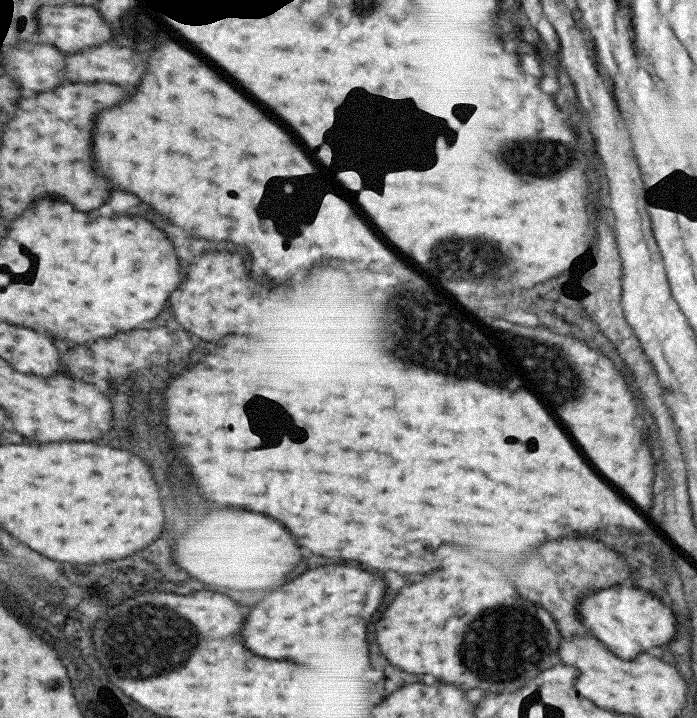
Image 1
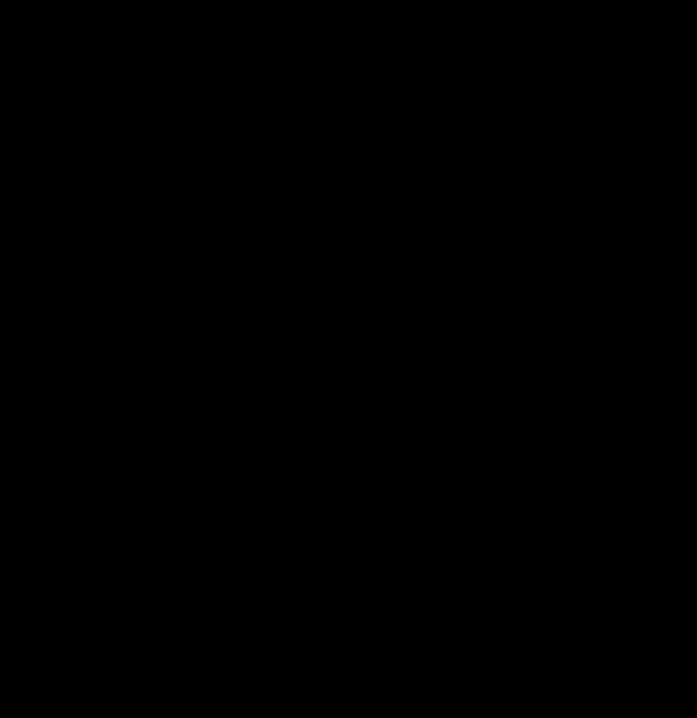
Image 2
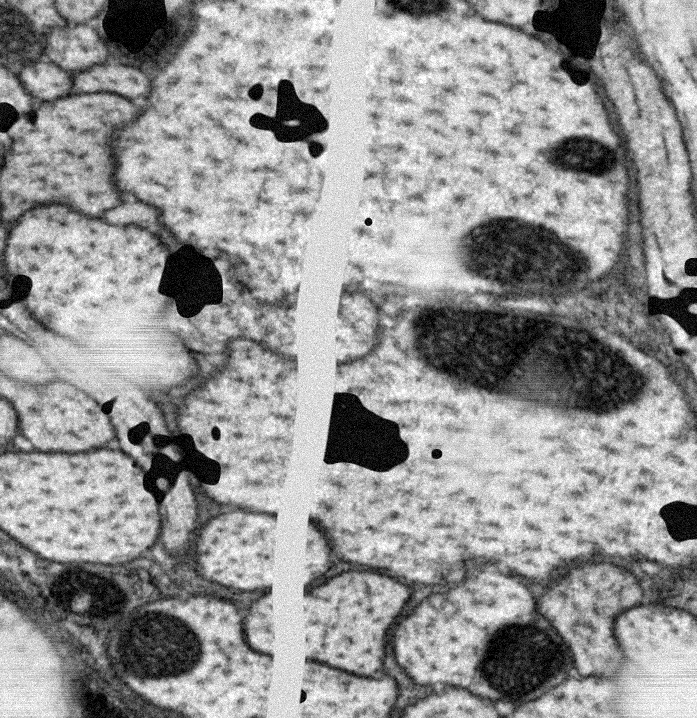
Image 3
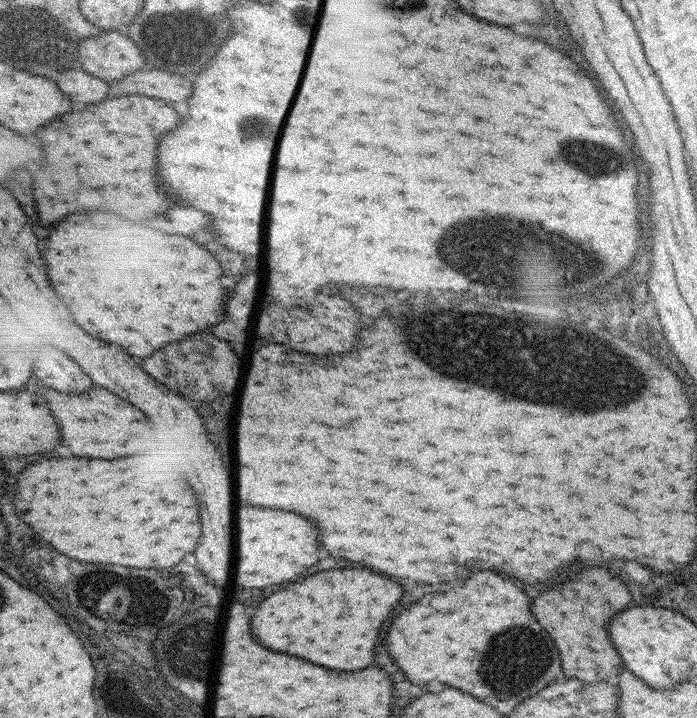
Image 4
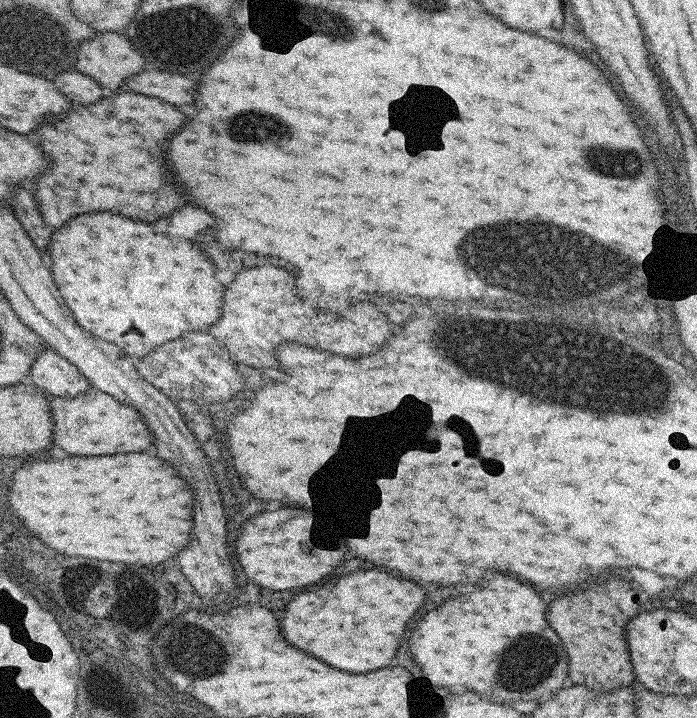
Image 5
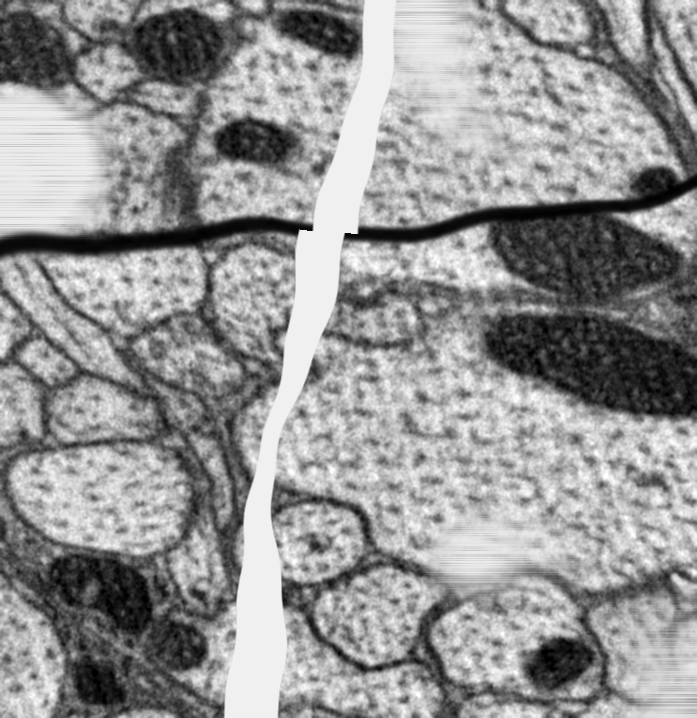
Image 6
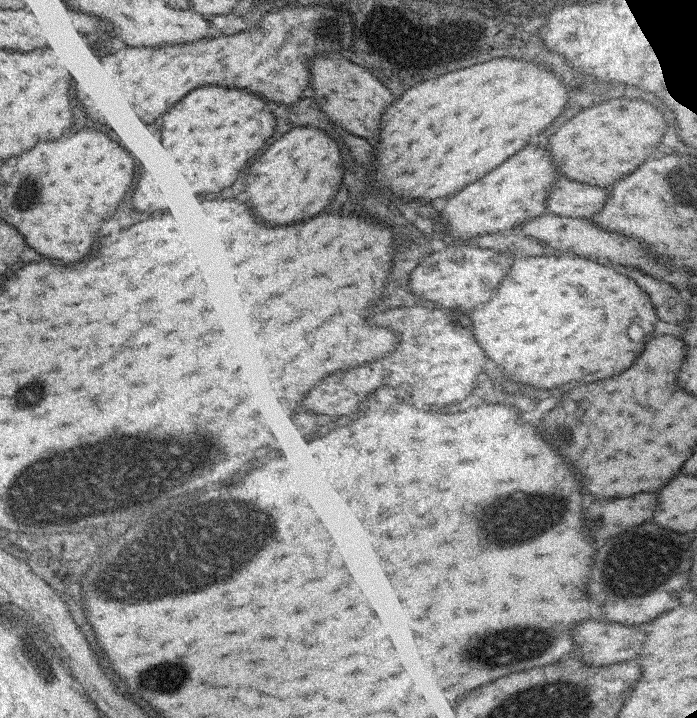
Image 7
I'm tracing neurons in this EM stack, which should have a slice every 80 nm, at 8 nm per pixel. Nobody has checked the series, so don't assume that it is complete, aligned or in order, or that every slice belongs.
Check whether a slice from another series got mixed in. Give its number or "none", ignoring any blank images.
none

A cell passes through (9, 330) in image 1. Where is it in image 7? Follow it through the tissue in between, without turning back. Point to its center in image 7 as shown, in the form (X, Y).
(568, 198)

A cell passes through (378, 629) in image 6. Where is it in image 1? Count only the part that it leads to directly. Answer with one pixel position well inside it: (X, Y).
(321, 619)

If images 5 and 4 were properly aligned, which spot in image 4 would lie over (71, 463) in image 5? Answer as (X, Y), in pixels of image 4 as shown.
(88, 466)

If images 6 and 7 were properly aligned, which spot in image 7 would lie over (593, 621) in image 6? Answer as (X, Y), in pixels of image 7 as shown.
(27, 239)

